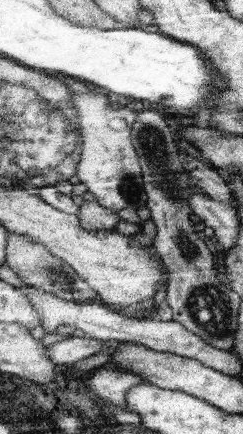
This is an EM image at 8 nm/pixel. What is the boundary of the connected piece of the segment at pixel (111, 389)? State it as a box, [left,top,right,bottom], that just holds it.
[90,368,145,409]

